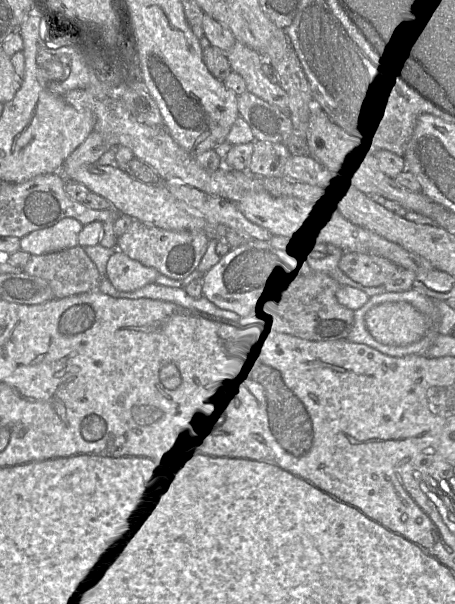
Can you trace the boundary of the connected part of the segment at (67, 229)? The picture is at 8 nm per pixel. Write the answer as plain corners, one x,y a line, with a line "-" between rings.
63,218
55,225
32,231
20,238
20,250
30,255
41,255
78,246
78,235
83,225
75,218

